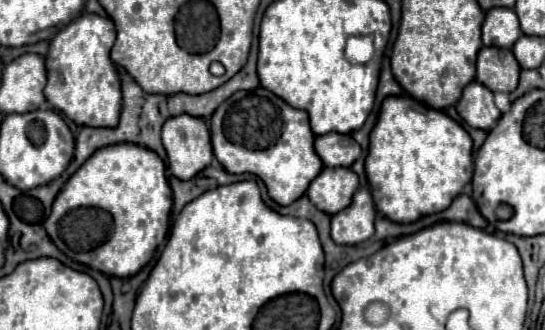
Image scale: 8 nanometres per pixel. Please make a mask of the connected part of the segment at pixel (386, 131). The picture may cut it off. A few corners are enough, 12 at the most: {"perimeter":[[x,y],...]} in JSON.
{"perimeter":[[411,96],[383,100],[365,172],[397,224],[443,212],[471,136]]}

